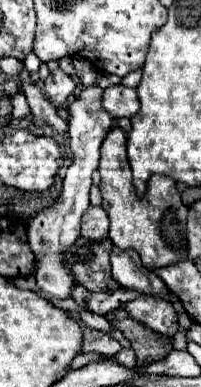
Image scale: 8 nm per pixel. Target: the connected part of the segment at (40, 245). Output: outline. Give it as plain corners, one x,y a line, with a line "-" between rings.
82,86
76,92
76,100
68,106
68,136
70,136
70,150
74,154
72,166
66,170
64,188
60,200
56,200
54,206
40,212
34,220
28,222
28,244
32,252
38,256
36,266
36,284
44,296
56,296
56,298
68,298
72,292
72,278
70,270
62,266
62,250
66,246
72,246
78,238
78,224
86,208
90,206
88,190
92,186
92,172
98,168
100,160
100,146
106,138
106,134
114,126
114,118
102,108
102,88
100,86

